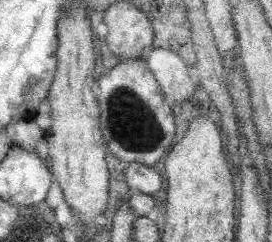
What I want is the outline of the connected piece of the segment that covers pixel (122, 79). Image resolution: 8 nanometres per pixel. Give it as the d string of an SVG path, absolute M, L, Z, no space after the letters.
M137 58L131 64L119 59L118 63L95 80L94 95L98 103L99 126L107 155L113 155L117 159L117 168L124 178L129 194L152 195L161 186L161 176L152 166L171 146L175 122L166 97L159 90L144 58Z

